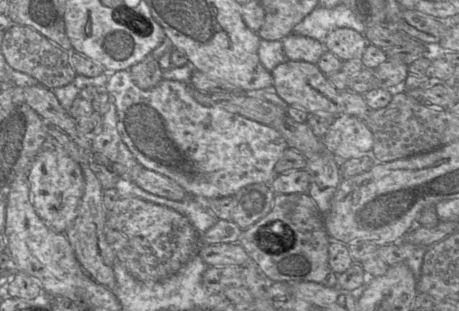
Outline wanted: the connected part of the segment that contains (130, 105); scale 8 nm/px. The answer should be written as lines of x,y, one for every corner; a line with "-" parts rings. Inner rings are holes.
128,70
104,73
109,73
105,89
114,100
117,130
123,143
145,169
172,179
189,196
198,200
234,196
245,186
269,184
276,175
276,163
288,145
273,127
220,107
198,103
190,93
189,84
162,79
155,87
143,90
138,87

